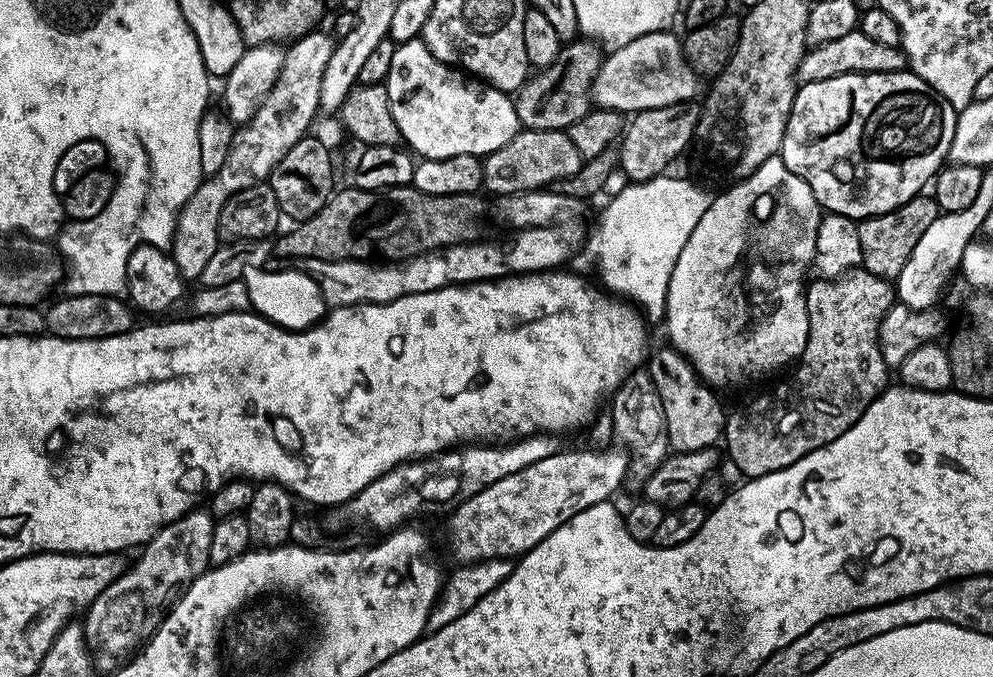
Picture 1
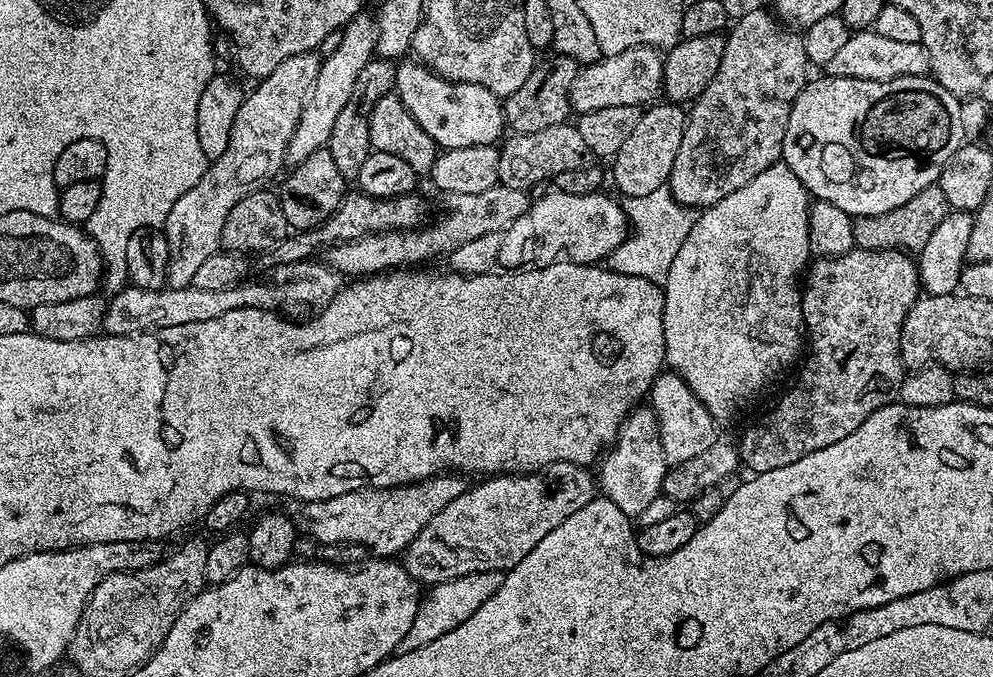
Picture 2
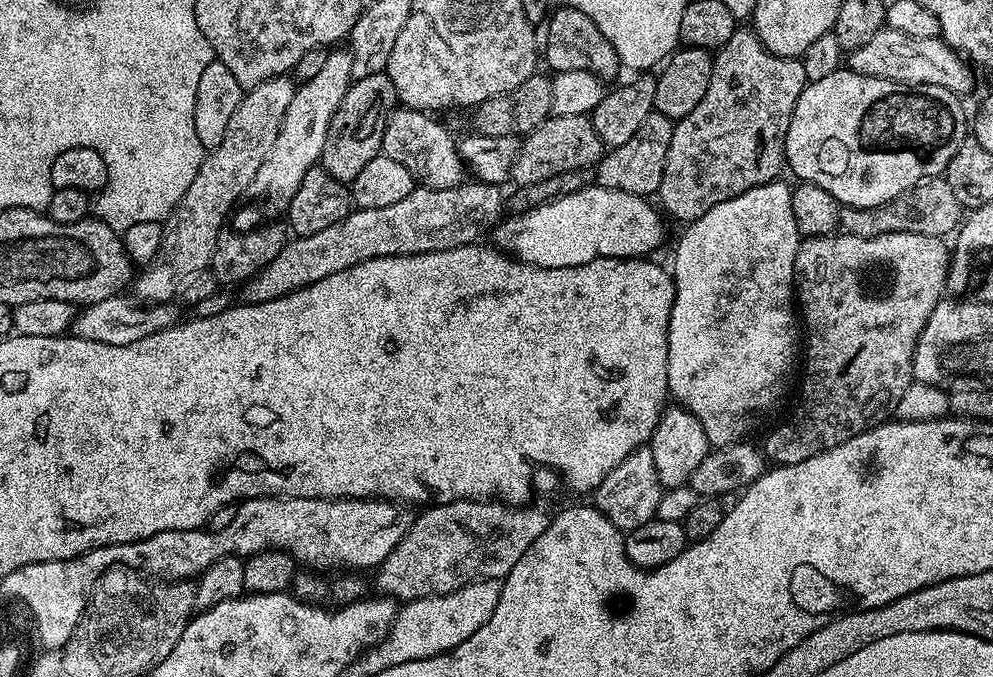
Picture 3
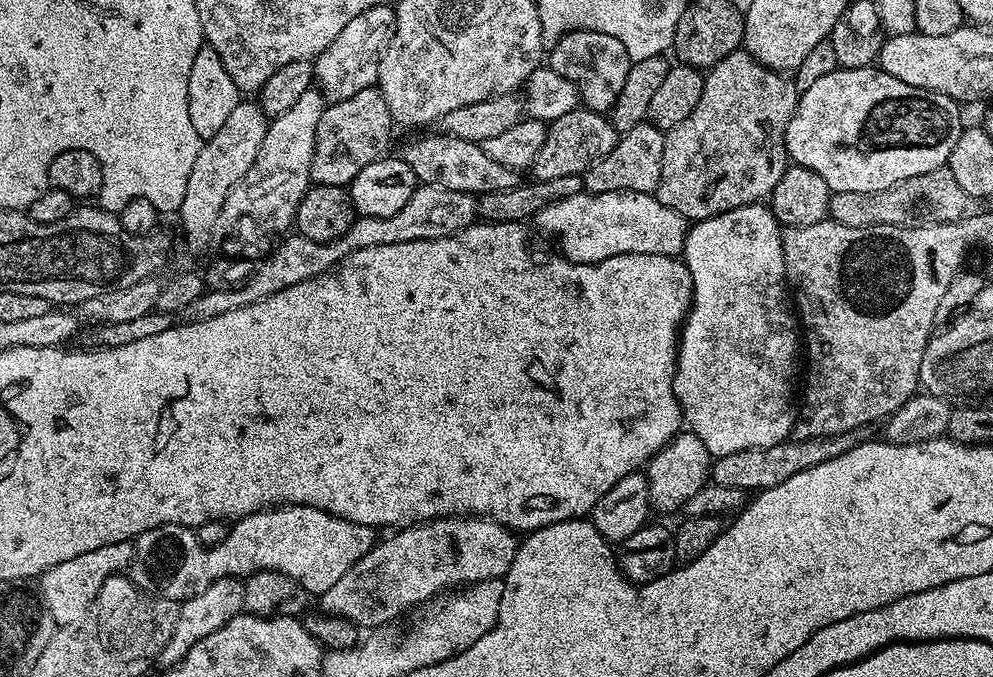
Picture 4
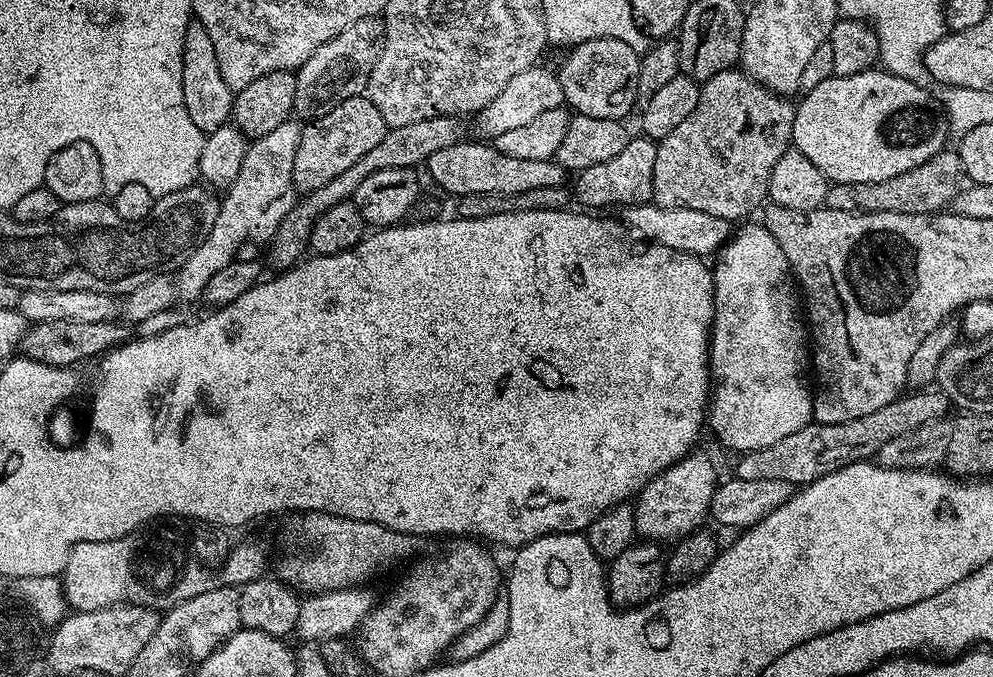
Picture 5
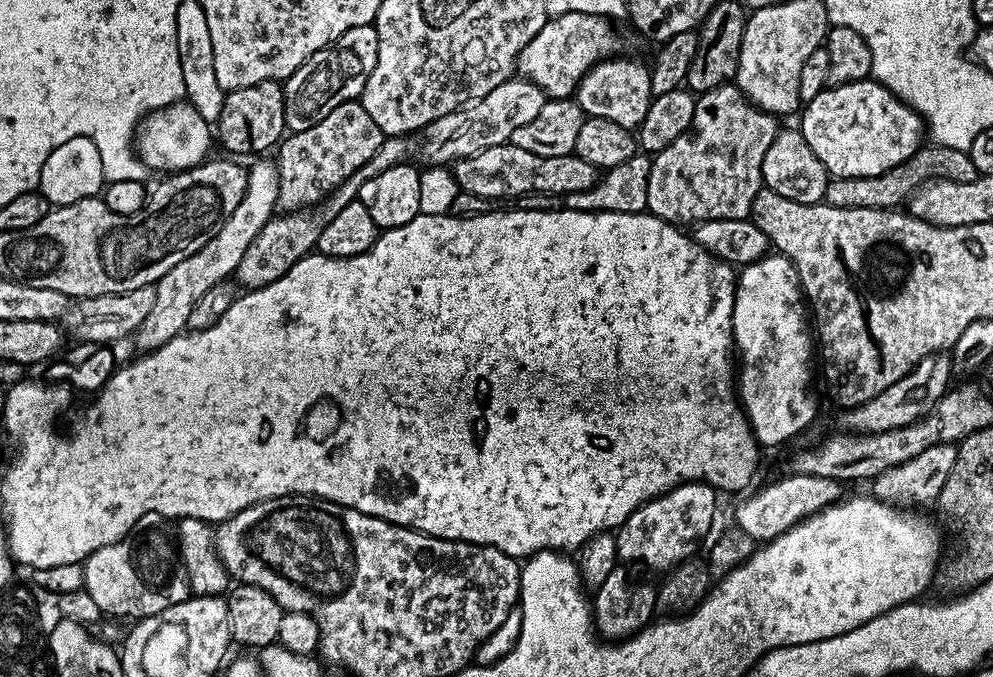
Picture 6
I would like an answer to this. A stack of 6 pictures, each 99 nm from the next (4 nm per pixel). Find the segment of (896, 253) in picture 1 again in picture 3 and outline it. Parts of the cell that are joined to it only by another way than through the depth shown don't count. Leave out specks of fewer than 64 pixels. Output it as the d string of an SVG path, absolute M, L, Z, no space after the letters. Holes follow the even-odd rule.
M943 175L929 176L928 179L918 182L913 188L898 194L898 198L882 206L841 207L840 210L840 228L847 235L858 238L878 238L878 234L894 234L895 232L913 232L948 238L959 229L961 223L960 203L954 195L954 190L950 190L950 182Z

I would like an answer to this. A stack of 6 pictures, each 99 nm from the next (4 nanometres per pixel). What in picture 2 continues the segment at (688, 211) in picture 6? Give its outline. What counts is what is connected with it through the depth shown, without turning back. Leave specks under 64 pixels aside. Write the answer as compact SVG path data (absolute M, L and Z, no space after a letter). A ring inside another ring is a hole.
M760 8L753 12L745 11L727 29L722 66L718 66L718 74L714 74L710 86L706 86L691 105L692 112L690 108L687 113L682 146L678 146L678 158L674 158L667 188L678 203L688 208L703 210L718 203L726 198L726 194L742 190L746 182L758 178L762 170L781 159L792 103L810 79L810 65L803 35L791 27L782 26L781 21L771 11L768 12Z

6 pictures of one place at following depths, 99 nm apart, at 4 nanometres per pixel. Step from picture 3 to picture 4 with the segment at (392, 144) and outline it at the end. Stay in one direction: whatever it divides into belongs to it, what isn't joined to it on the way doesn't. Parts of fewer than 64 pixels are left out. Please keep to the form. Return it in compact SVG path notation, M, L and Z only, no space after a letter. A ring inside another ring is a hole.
M434 132L410 141L404 152L402 151L402 159L414 171L420 184L441 186L471 194L490 190L510 190L522 180L517 169L494 162L494 158L490 158L490 154L486 154L479 143L463 141L448 133Z

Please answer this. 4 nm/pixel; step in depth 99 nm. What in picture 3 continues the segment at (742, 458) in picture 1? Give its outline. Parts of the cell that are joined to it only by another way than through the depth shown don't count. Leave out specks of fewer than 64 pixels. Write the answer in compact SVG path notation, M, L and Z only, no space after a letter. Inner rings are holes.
M895 232L894 234L878 234L878 238L858 238L847 234L833 234L830 236L810 236L801 239L796 257L794 258L794 296L798 301L798 312L802 317L803 327L806 329L806 348L808 344L808 361L804 364L804 385L800 388L800 401L796 409L784 420L762 443L765 461L773 465L797 464L806 462L806 458L814 458L823 452L829 452L834 446L842 446L850 438L862 434L868 428L883 424L895 413L902 394L914 383L912 379L912 359L918 338L926 326L926 318L934 310L934 306L945 295L944 283L948 277L950 263L950 248L941 237L914 234L913 232Z

